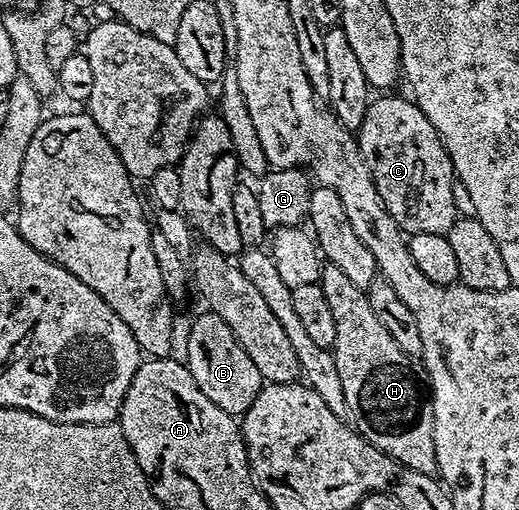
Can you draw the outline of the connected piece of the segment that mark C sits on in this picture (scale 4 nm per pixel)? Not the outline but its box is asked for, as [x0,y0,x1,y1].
[357,96,457,235]

